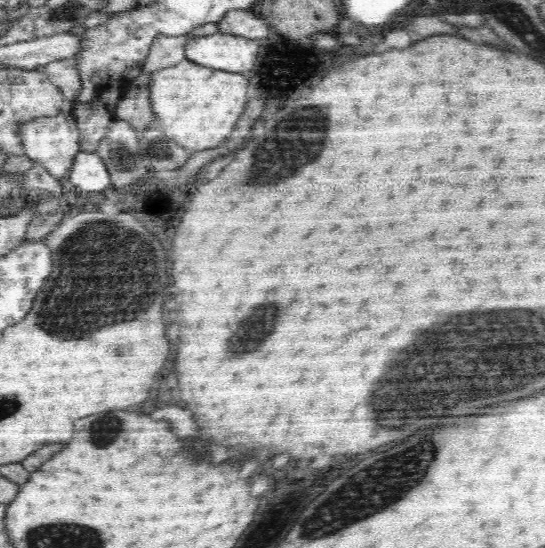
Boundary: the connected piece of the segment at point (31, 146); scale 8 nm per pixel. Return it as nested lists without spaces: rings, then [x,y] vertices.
[[[71,112],[69,114],[59,113],[55,116],[42,116],[25,121],[19,128],[19,137],[21,137],[26,156],[41,163],[52,177],[59,180],[69,174],[75,156],[79,152],[80,133],[77,131],[77,121],[73,119]]]

